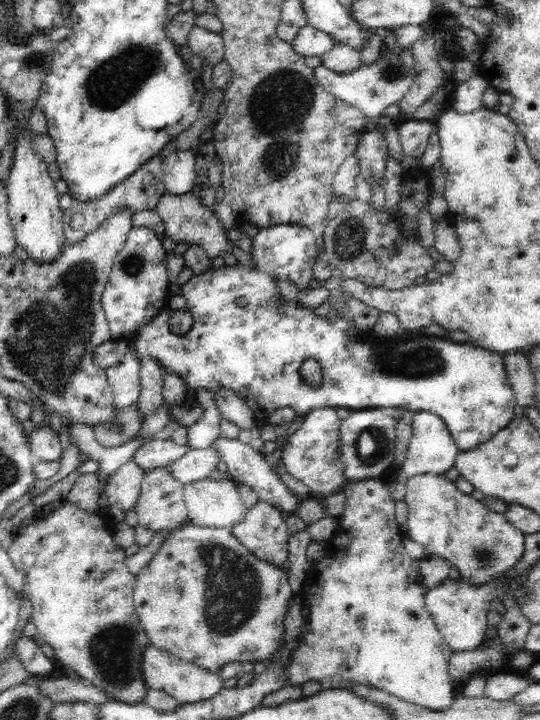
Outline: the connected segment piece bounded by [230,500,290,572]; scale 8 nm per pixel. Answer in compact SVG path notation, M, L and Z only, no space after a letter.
M259 500L244 518L230 528L232 534L256 557L287 570L290 533L281 512Z

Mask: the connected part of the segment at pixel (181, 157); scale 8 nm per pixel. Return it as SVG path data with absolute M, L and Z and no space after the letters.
M186 150L172 152L172 154L163 159L161 164L161 179L168 193L171 195L183 195L191 192L192 186L194 186L194 180L196 180L196 171L194 171L196 158L197 156L195 154L190 150Z

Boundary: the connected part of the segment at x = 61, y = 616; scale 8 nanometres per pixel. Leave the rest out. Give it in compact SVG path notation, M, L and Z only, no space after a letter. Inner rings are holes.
M66 501L59 508L48 513L45 516L37 517L28 524L28 526L22 526L16 532L14 542L7 548L8 557L12 564L16 566L16 569L23 570L26 574L23 595L26 595L32 603L32 622L36 625L38 633L44 643L50 644L54 650L54 657L58 659L64 668L76 672L78 676L82 677L83 682L88 682L100 688L103 692L106 692L111 696L109 700L118 700L119 702L126 702L127 704L140 704L145 702L146 692L148 687L144 682L141 671L141 652L146 645L149 644L146 632L140 625L140 619L138 619L138 612L134 607L134 590L136 584L136 575L130 574L125 560L127 559L125 554L125 546L121 546L113 539L115 534L115 523L110 521L105 513L100 512L91 513L84 512L78 508L74 503Z

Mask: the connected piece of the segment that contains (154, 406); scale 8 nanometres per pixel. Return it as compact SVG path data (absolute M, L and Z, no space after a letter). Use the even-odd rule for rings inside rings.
M145 359L139 364L141 391L135 402L138 412L148 418L165 402L163 397L163 380L167 371L154 359Z

